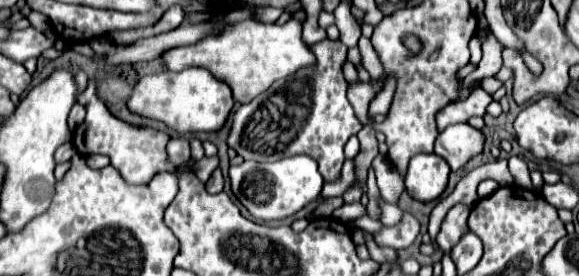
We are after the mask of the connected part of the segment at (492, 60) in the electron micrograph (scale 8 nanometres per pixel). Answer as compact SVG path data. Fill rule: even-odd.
M490 34L488 40L482 42L482 60L480 60L480 64L476 66L476 70L474 70L472 74L468 74L468 76L464 78L466 86L462 86L462 88L468 88L468 94L466 94L466 90L462 90L462 92L460 92L462 96L460 96L458 100L460 100L460 102L466 100L466 98L470 96L470 92L472 92L472 86L474 86L478 80L488 78L488 76L494 76L500 68L502 68L502 46L500 46L500 42Z

